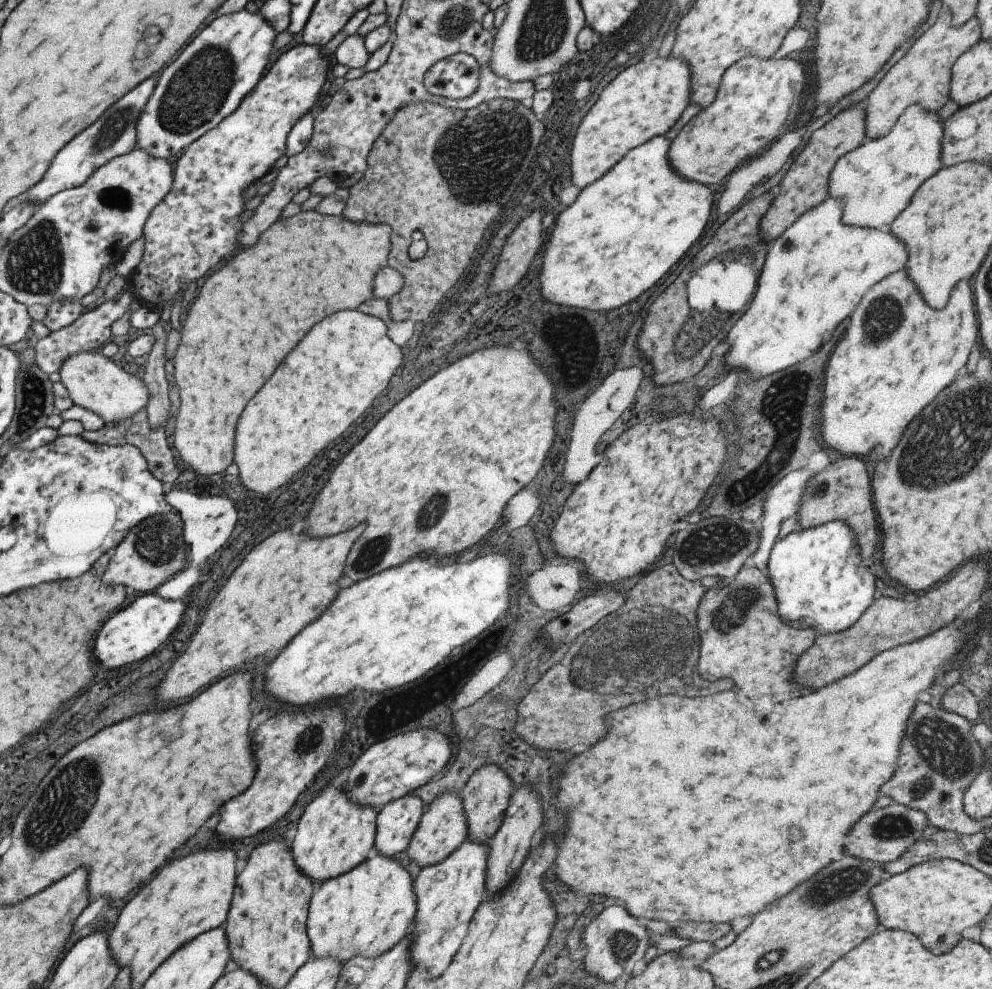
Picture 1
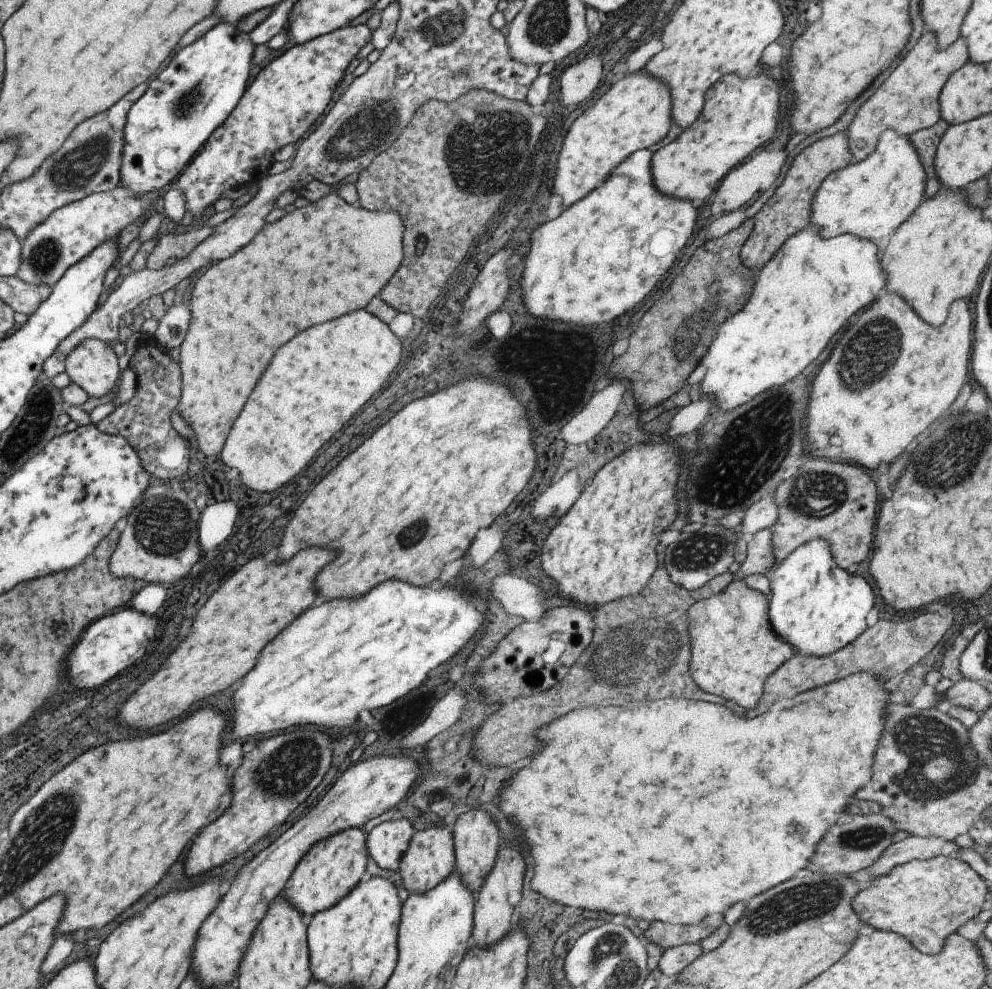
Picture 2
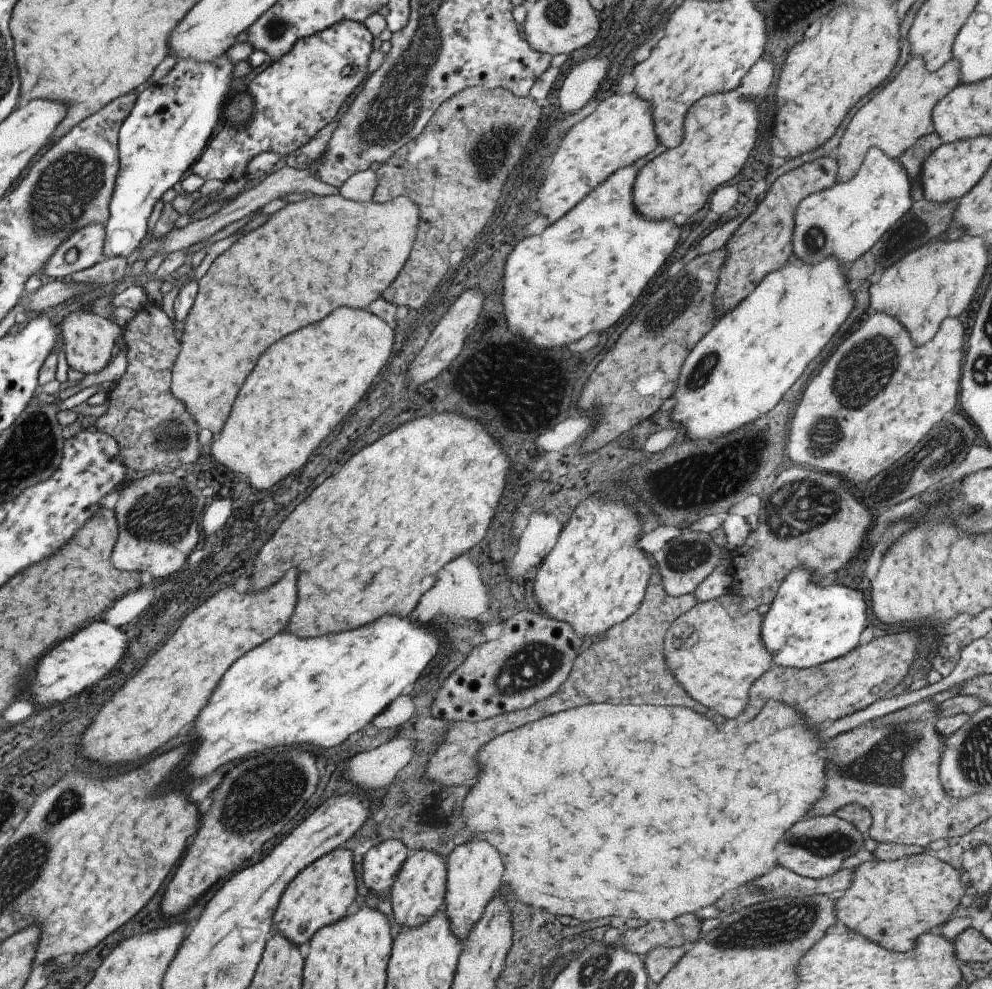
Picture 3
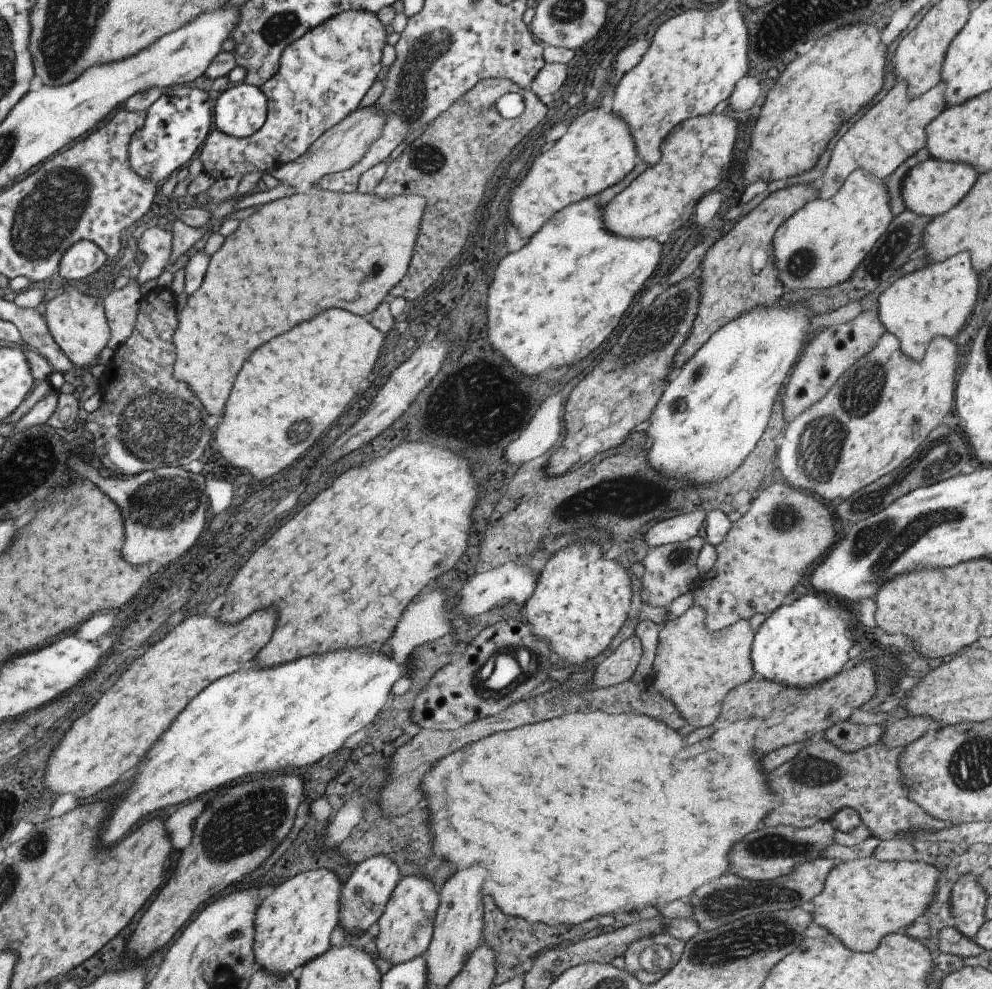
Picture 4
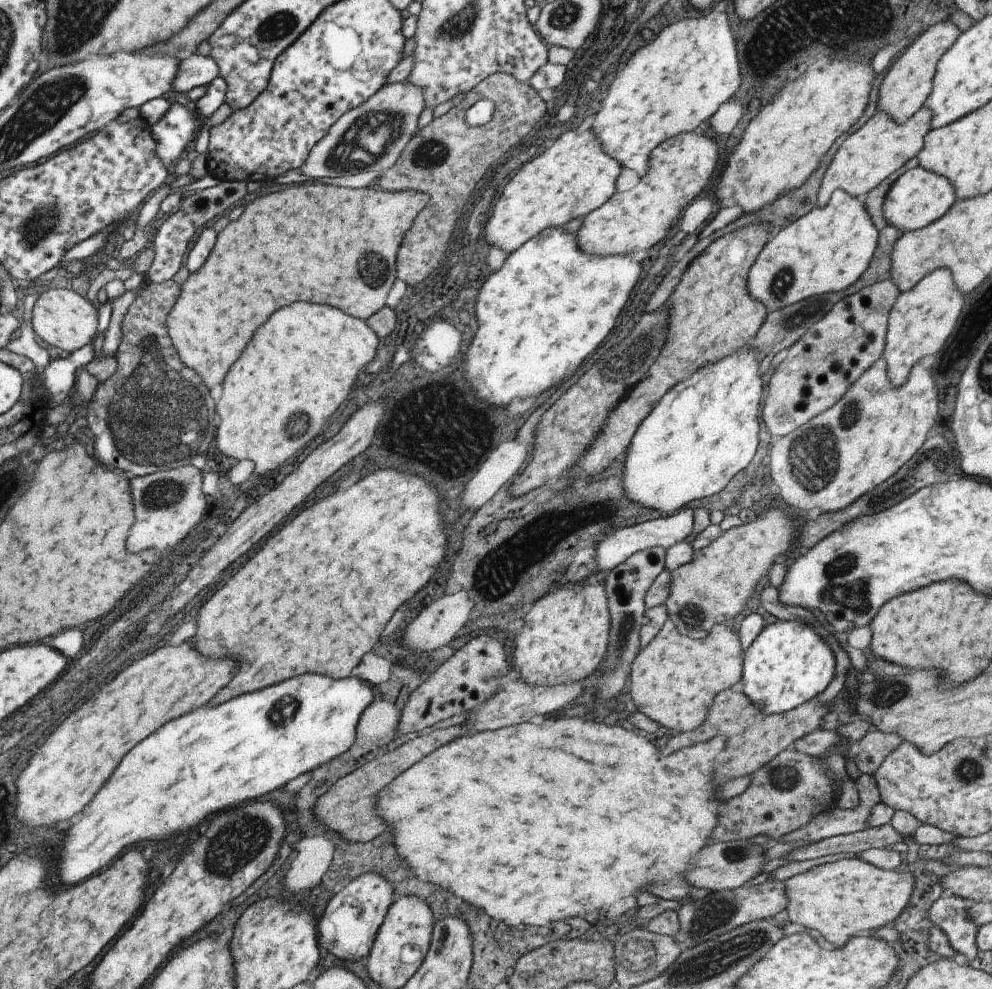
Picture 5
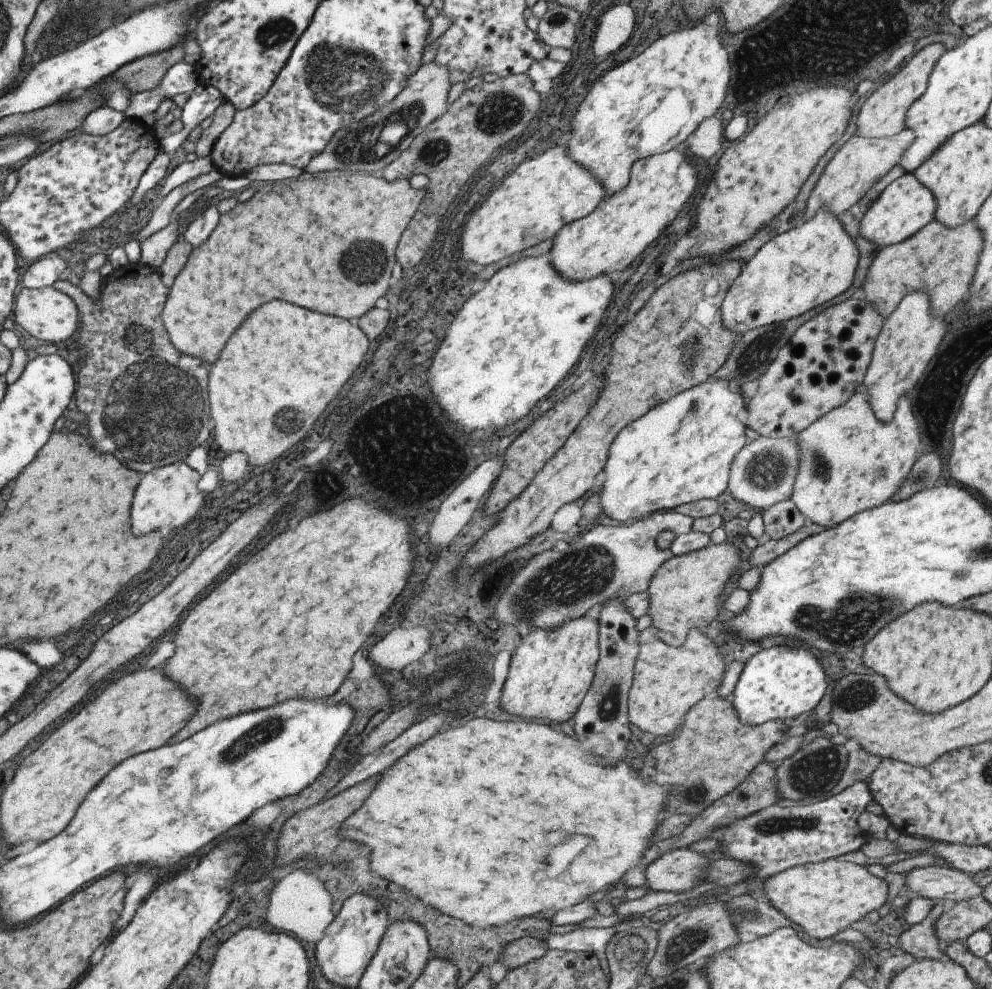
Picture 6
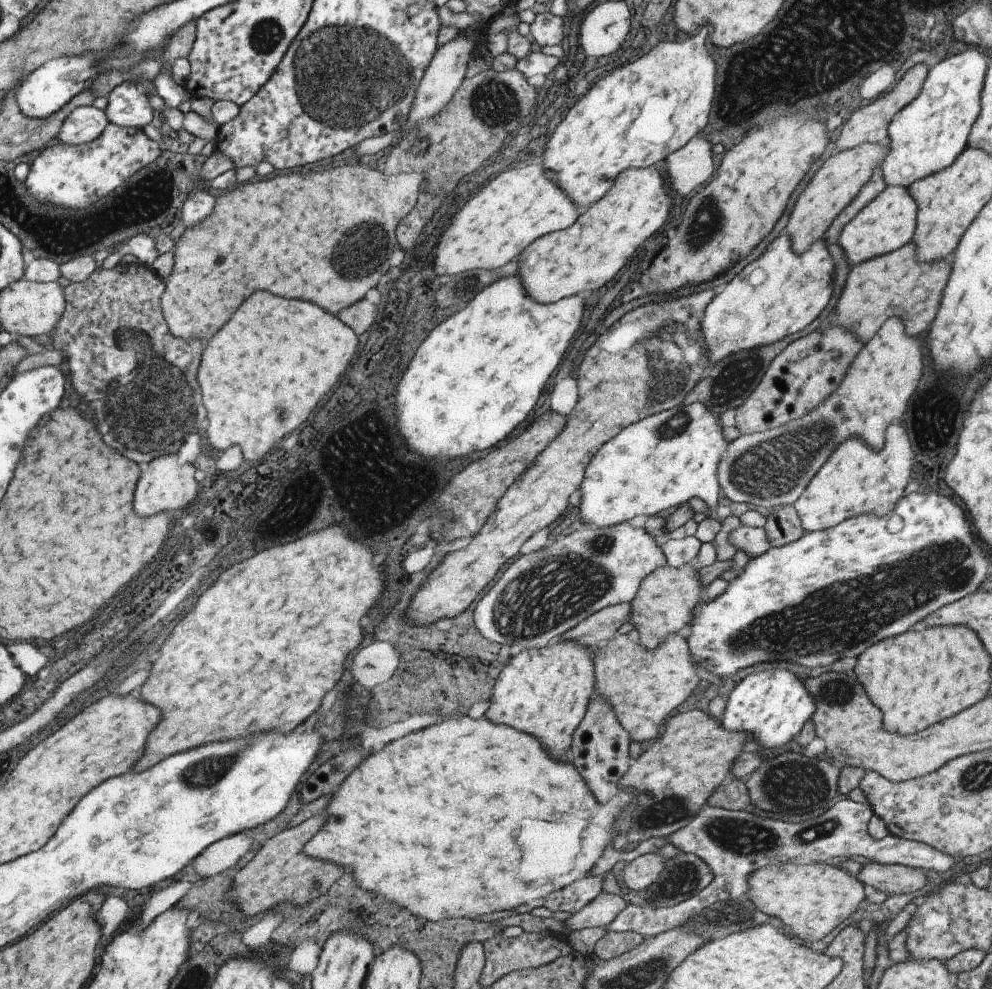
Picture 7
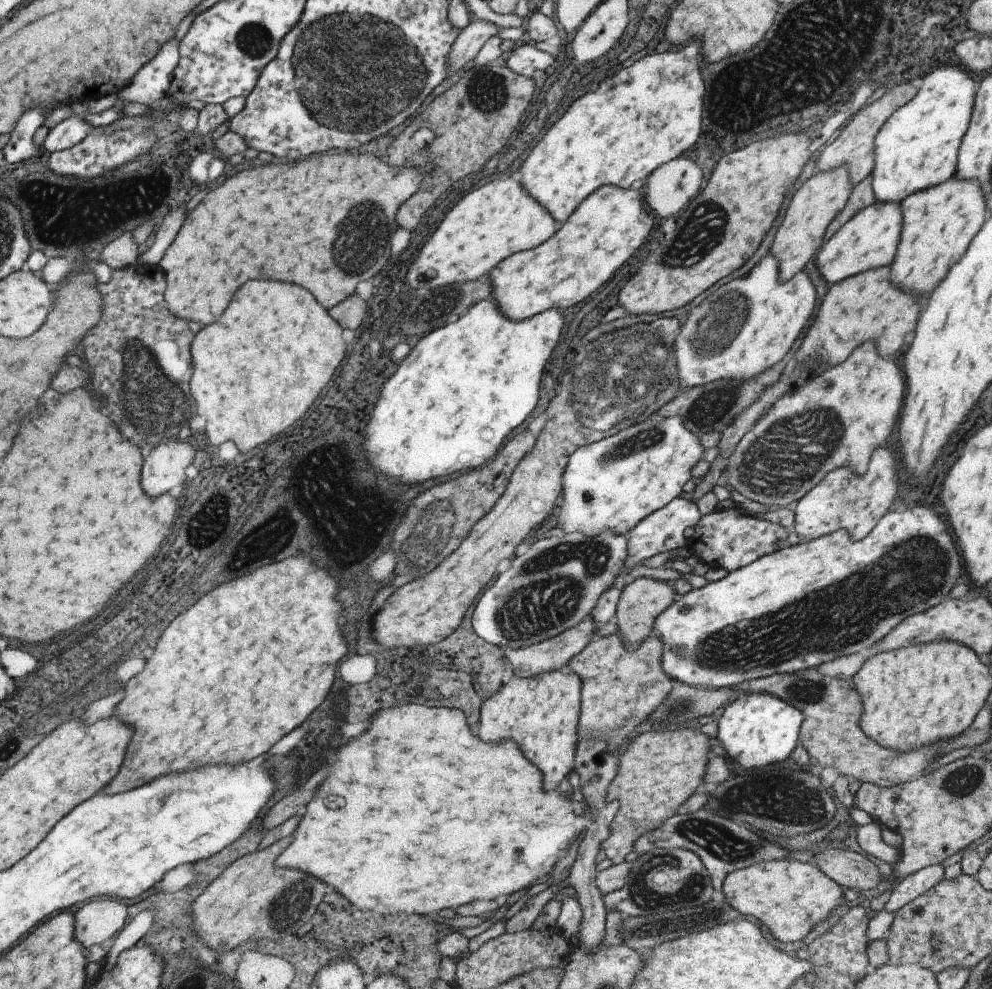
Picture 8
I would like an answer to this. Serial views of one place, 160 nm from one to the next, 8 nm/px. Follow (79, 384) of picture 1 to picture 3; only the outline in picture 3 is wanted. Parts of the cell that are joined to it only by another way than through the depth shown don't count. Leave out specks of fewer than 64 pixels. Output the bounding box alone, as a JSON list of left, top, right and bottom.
[60,309,122,374]

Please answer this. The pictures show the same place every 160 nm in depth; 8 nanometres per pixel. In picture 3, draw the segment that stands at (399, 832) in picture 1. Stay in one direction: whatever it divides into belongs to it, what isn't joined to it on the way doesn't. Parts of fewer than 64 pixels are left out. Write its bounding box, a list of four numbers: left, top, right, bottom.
[361,838,408,896]

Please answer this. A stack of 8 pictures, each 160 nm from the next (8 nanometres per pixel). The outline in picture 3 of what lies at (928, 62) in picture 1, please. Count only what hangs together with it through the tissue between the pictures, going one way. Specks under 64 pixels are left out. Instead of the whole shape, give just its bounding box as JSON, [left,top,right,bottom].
[833,57,959,183]

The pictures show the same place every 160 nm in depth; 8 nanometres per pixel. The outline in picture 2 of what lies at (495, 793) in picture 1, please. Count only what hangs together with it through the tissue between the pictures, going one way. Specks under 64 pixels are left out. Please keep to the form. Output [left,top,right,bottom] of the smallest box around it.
[450,809,499,899]

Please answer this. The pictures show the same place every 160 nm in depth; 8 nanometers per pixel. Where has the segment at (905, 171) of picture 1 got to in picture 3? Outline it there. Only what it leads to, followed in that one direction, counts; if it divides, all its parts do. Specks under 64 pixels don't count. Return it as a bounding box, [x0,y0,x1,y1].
[791,148,912,268]

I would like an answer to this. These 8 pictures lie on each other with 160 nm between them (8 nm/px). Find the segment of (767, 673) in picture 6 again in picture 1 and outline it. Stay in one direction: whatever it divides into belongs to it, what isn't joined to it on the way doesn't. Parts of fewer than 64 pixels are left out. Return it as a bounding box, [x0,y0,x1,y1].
[766,520,875,634]

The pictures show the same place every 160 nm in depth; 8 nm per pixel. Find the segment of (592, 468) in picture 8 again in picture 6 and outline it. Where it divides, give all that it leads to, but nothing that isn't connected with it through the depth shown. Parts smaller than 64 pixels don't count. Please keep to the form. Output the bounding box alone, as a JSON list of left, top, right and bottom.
[597,376,746,523]

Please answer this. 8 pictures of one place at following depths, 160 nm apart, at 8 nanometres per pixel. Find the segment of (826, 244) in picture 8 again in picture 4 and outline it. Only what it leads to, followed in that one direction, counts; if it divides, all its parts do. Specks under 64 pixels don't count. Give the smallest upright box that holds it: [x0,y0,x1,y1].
[900,158,976,219]

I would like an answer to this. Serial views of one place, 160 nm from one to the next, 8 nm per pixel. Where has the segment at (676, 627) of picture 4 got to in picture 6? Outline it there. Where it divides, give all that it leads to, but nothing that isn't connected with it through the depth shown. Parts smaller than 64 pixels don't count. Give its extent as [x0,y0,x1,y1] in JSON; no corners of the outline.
[627,626,725,736]

